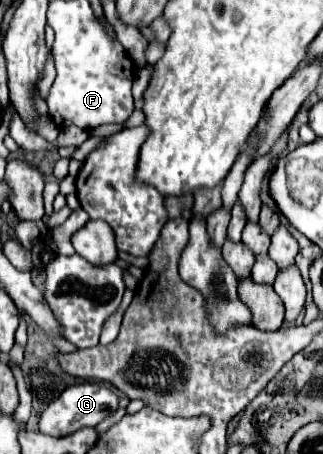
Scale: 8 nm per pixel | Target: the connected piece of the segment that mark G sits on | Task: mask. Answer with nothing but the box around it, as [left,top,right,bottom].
[39,382,117,438]

